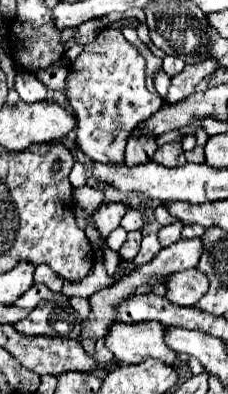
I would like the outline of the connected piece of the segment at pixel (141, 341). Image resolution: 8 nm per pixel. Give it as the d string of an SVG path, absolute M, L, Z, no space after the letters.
M114 323L106 335L106 347L124 365L160 359L176 367L176 353L164 343L164 327L160 323L136 323L132 327Z

